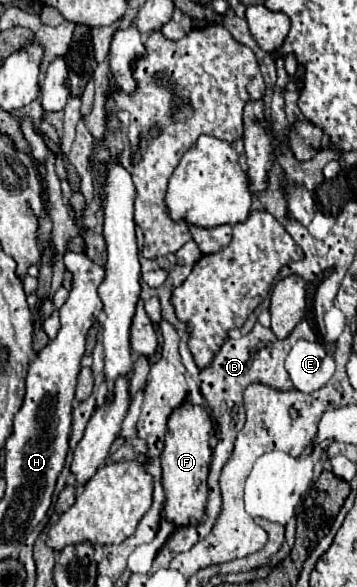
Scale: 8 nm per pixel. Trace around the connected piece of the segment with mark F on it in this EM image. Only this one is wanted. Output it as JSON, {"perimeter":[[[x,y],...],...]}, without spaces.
{"perimeter":[[[192,402],[180,404],[168,420],[168,432],[166,432],[166,442],[164,442],[164,452],[162,452],[162,486],[166,494],[166,504],[164,512],[166,518],[176,524],[176,526],[186,526],[186,524],[202,524],[206,514],[206,498],[208,498],[208,468],[212,460],[212,448],[210,448],[210,438],[214,432],[212,424],[212,410],[208,406],[196,406]]]}

